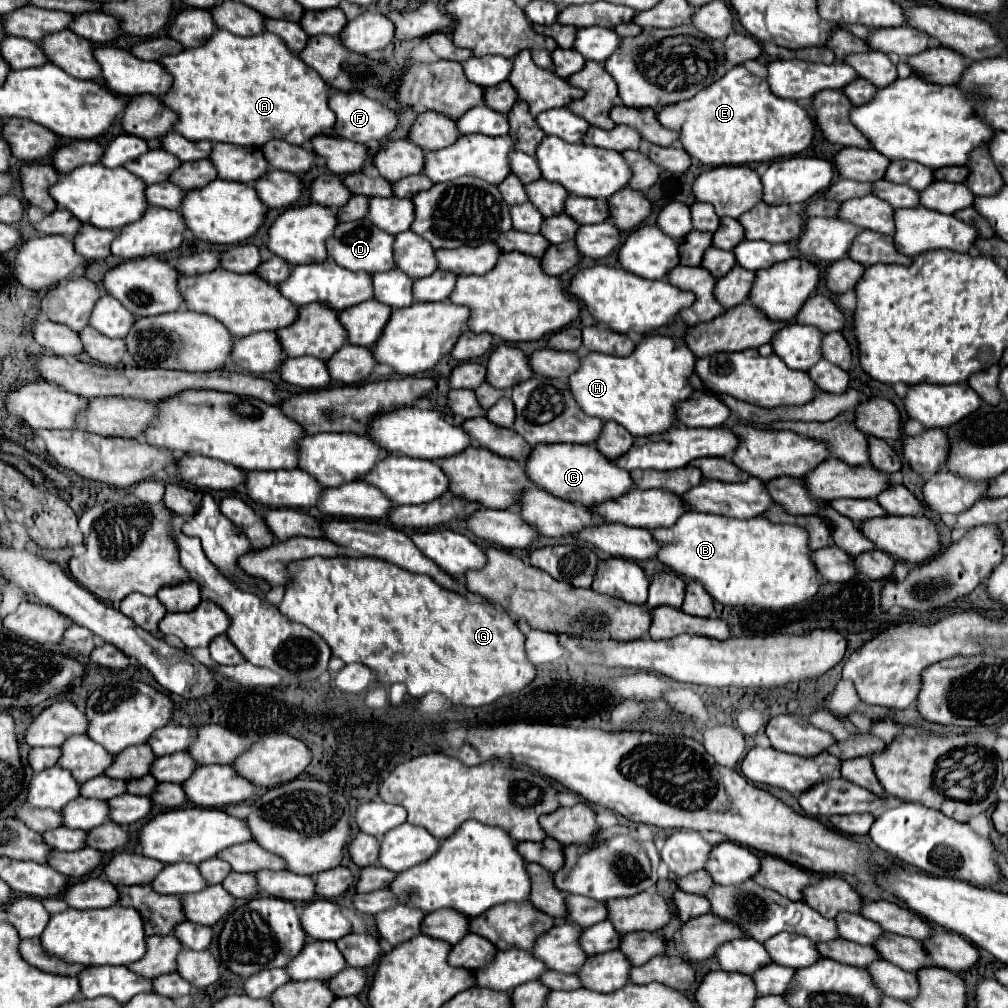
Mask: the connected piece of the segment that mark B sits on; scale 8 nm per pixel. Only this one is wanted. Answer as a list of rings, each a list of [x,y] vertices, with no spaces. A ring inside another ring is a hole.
[[[687,512],[679,516],[671,528],[655,528],[653,532],[655,542],[661,546],[657,558],[665,564],[671,572],[679,576],[689,576],[705,586],[705,590],[721,604],[727,606],[759,606],[759,608],[789,608],[801,604],[815,596],[819,590],[817,570],[811,564],[811,550],[807,548],[807,532],[803,528],[791,528],[785,524],[771,524],[763,518],[725,518],[715,514],[701,514],[701,512]]]

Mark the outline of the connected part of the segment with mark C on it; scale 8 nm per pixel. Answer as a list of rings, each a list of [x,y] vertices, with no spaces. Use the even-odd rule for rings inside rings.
[[[537,444],[531,448],[531,454],[523,462],[527,478],[541,490],[583,506],[593,506],[603,500],[617,498],[631,490],[629,472],[617,468],[611,460],[603,458],[593,444]]]

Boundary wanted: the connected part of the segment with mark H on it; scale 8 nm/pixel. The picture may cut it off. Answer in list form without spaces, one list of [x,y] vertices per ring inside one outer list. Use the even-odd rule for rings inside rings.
[[[643,336],[635,350],[621,358],[611,354],[583,354],[581,366],[569,376],[569,390],[577,402],[577,406],[587,416],[597,416],[601,420],[615,420],[633,436],[649,436],[665,432],[675,422],[675,404],[687,400],[693,388],[689,386],[689,376],[693,374],[695,356],[687,346],[675,346],[669,336]]]

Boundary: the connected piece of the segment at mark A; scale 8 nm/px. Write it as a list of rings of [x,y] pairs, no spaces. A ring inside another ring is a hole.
[[[215,30],[211,38],[197,46],[185,48],[175,56],[161,56],[159,64],[173,76],[173,86],[159,100],[177,112],[179,120],[173,130],[187,140],[229,142],[237,146],[263,146],[265,142],[279,138],[289,144],[307,144],[323,128],[333,128],[335,112],[327,106],[329,88],[315,70],[307,68],[297,54],[293,54],[279,36],[263,32],[257,36],[235,36],[227,30]]]

